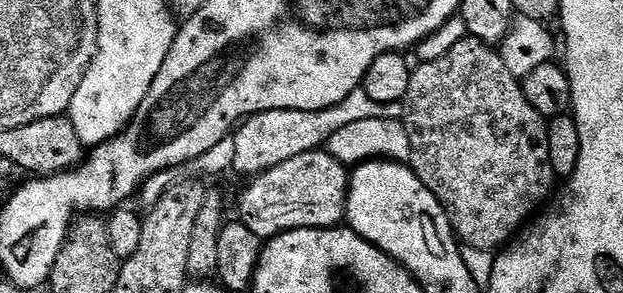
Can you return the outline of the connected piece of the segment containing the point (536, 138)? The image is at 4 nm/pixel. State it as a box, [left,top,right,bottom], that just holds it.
[401,37,557,253]

